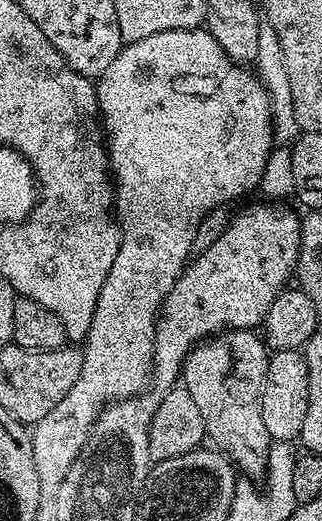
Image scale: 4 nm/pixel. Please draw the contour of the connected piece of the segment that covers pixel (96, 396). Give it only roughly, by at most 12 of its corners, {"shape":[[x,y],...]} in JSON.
{"shape":[[207,29],[95,83],[120,247],[74,388],[31,427],[44,498],[152,372],[160,303],[274,149]]}

